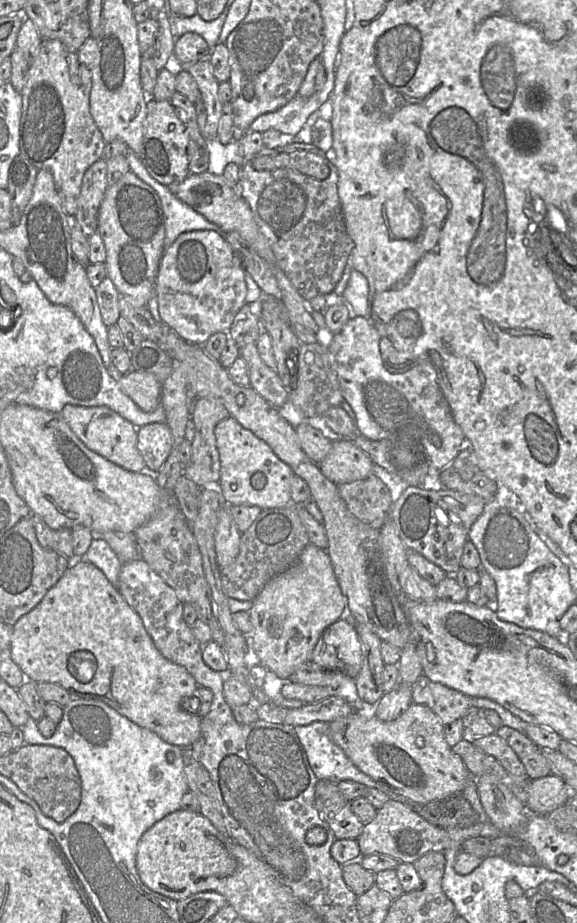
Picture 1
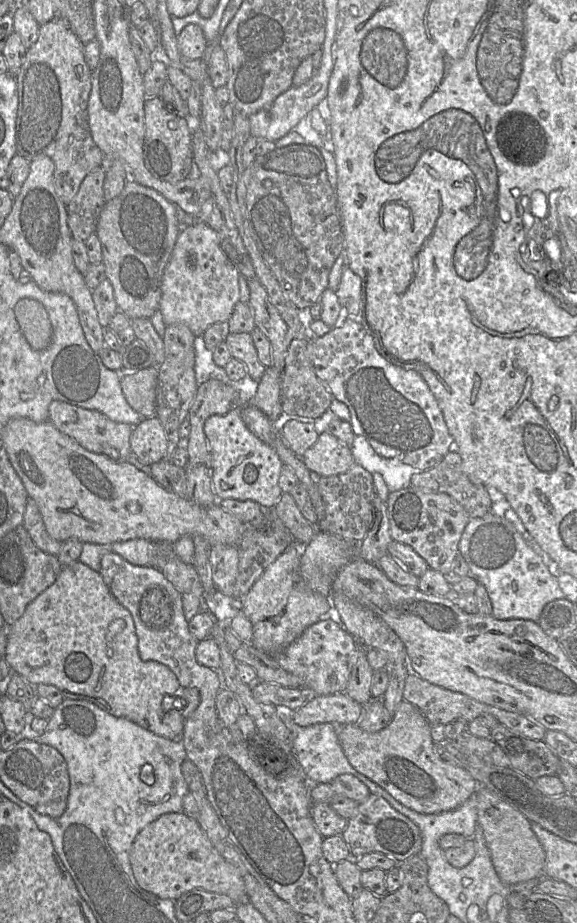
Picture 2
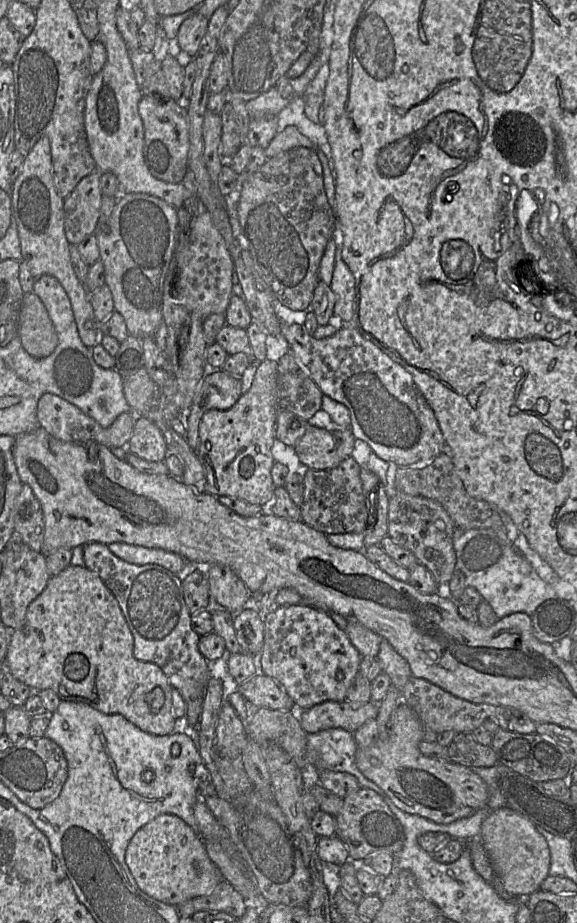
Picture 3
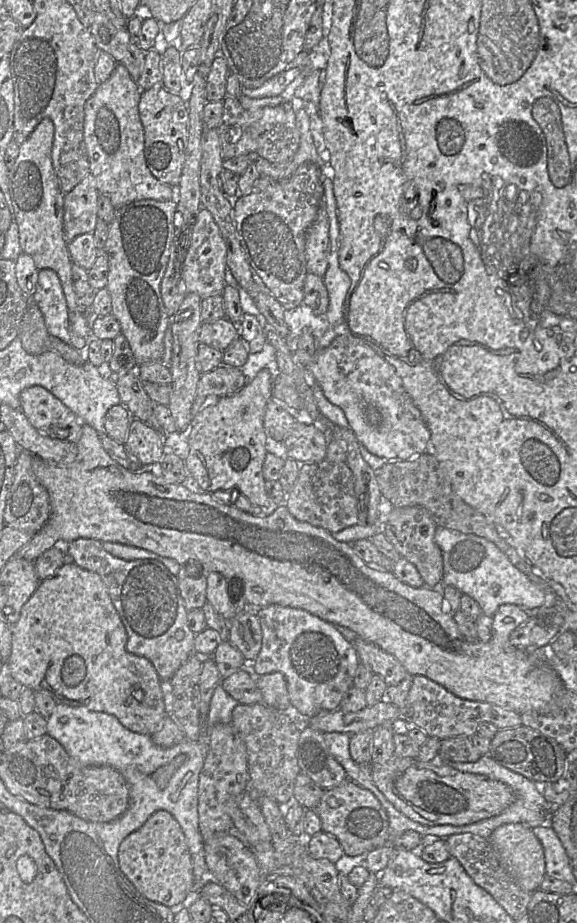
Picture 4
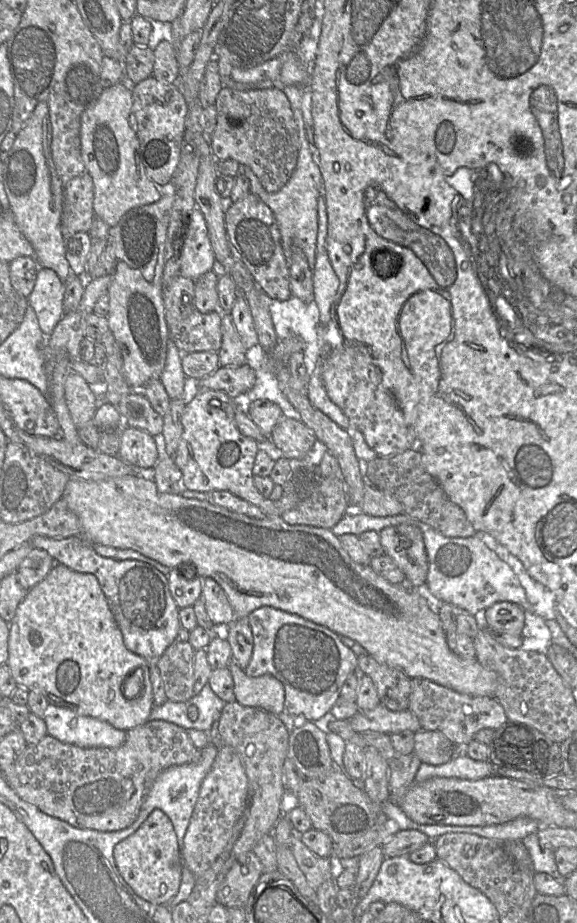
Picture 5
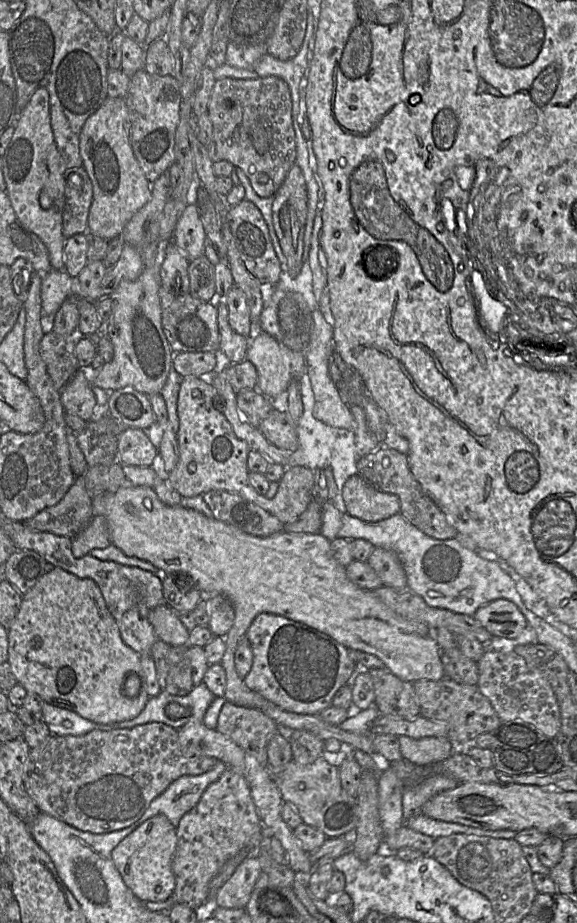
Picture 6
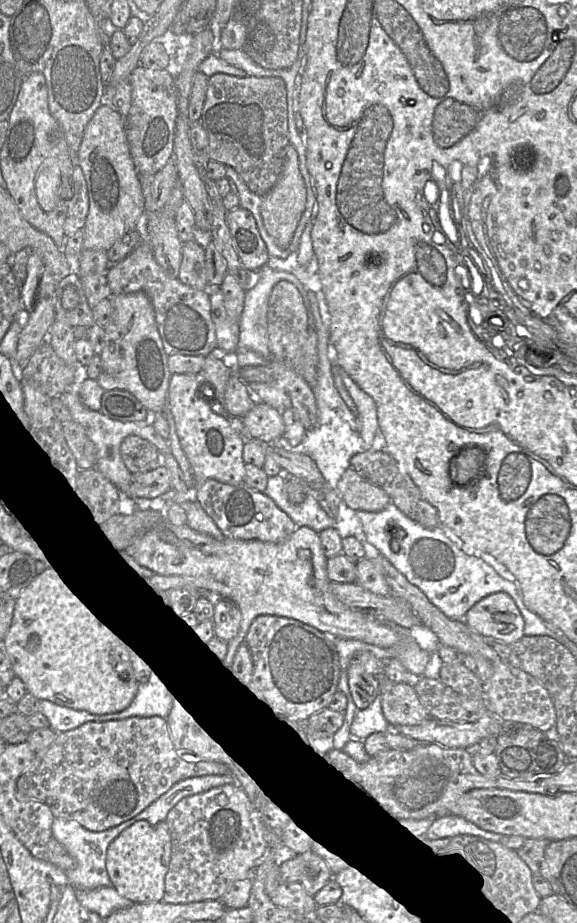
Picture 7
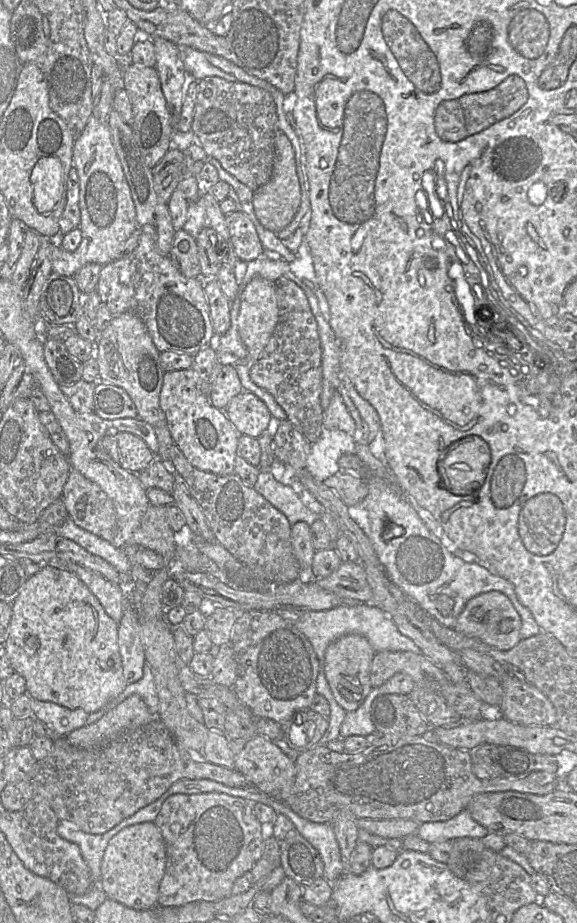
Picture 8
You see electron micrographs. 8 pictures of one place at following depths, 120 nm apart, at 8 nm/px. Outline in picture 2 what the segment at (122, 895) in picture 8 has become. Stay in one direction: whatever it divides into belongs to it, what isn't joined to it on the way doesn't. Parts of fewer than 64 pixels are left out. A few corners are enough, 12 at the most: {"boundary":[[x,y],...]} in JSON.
{"boundary":[[166,813],[134,839],[139,886],[249,902],[240,871],[198,820]]}

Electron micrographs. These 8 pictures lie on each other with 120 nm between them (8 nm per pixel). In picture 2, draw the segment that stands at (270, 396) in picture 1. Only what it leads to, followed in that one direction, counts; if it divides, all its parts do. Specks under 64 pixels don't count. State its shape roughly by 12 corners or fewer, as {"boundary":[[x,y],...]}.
{"boundary":[[228,333],[231,356],[258,382],[267,367],[258,359],[251,334]]}

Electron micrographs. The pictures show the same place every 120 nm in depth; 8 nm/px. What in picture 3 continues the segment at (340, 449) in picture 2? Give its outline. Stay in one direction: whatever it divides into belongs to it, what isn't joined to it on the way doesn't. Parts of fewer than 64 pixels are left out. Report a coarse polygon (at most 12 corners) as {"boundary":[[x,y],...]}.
{"boundary":[[312,425],[294,450],[310,469],[343,460],[332,434]]}

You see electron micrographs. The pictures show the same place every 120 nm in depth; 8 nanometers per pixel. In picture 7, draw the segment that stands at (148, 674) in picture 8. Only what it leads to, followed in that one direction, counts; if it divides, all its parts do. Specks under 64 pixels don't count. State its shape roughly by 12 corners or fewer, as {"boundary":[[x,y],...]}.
{"boundary":[[152,676],[126,709],[98,715],[166,719],[180,693]]}

